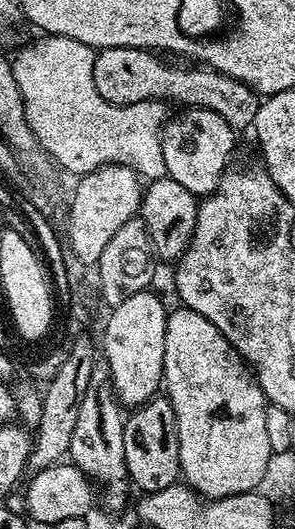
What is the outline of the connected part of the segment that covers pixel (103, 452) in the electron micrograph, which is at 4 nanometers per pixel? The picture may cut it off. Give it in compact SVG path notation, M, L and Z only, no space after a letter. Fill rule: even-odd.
M98 363L90 371L90 383L86 383L86 395L78 407L78 420L70 439L68 457L71 464L83 471L93 482L104 484L104 505L108 509L120 509L128 501L130 482L126 471L126 447L122 440L125 414L116 400L116 392L108 374L108 366Z

